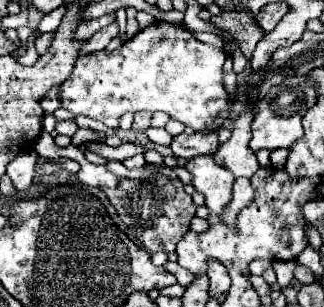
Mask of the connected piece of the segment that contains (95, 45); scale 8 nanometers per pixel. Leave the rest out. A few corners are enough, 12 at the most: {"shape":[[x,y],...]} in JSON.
{"shape":[[110,23],[90,37],[82,55],[102,51],[118,35],[118,23]]}

